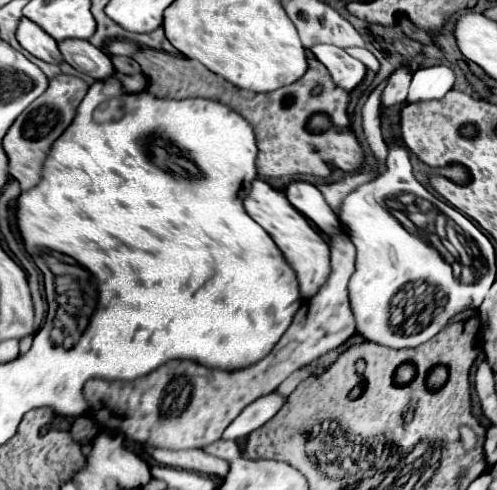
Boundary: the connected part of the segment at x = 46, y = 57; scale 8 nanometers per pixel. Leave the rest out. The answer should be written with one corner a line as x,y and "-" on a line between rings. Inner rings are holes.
22,17
18,23
16,39
28,53
32,53
34,57
38,57
42,61
48,61
48,63
62,61
62,55
58,51
56,41
50,35
46,35
46,31
40,29
34,21
30,21
26,17

